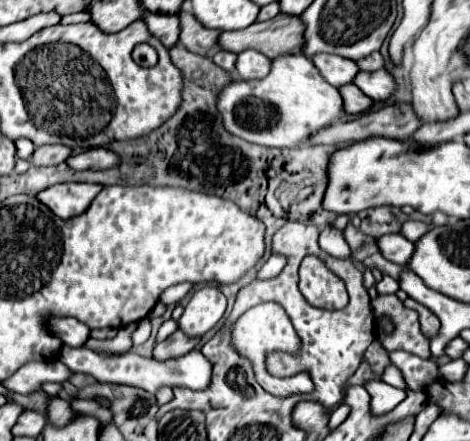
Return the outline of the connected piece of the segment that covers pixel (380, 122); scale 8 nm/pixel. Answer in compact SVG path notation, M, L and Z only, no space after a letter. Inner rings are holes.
M388 104L378 110L368 110L366 114L350 120L324 126L324 130L314 132L308 138L308 144L342 144L342 142L356 142L370 136L386 136L406 140L410 138L420 126L422 120L416 116L410 104L398 104L402 108L402 118L396 118L396 106Z

